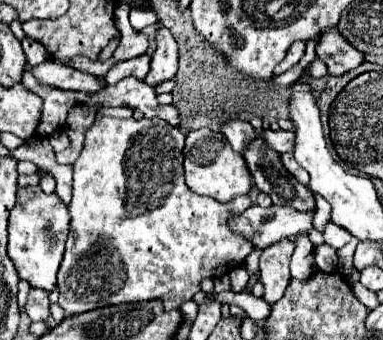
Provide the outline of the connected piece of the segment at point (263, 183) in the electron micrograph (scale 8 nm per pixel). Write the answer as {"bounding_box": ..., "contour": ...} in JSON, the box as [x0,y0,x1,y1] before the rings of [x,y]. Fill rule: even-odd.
{"bounding_box":[245,138,317,212],"contour":[[[255,138],[251,150],[247,150],[245,162],[257,188],[261,192],[267,192],[273,198],[273,204],[291,206],[301,212],[317,210],[313,192],[291,174],[287,174],[287,170],[279,162],[279,154],[275,150],[267,150],[261,138]]]}

